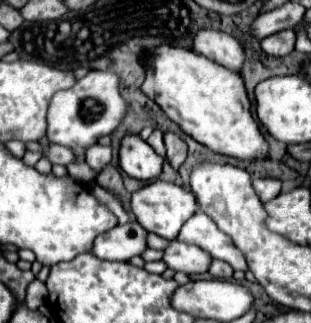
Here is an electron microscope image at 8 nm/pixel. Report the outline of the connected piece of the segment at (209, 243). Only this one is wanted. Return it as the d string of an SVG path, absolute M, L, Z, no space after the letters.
M196 212L180 230L178 240L196 244L202 250L206 250L212 258L228 262L234 270L246 270L244 254L232 244L232 238L218 230L214 220L206 216L204 212Z

